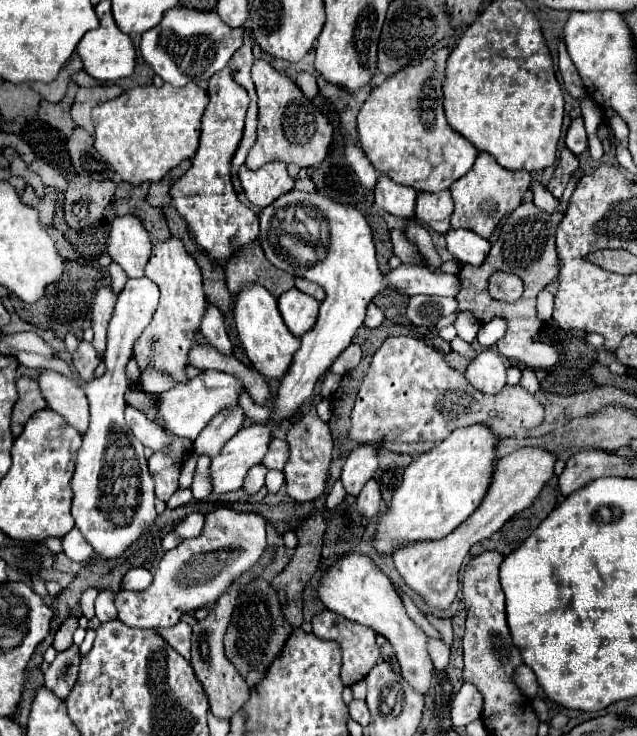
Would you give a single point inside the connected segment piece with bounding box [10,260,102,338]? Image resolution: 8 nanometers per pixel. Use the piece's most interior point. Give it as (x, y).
(63, 309)

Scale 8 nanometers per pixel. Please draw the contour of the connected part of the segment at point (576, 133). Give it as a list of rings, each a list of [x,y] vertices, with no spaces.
[[[574,118],[570,128],[568,128],[568,134],[566,134],[566,146],[570,148],[570,152],[574,152],[576,156],[580,156],[586,146],[588,146],[588,136],[586,136],[586,130],[584,130],[584,120],[582,118]]]

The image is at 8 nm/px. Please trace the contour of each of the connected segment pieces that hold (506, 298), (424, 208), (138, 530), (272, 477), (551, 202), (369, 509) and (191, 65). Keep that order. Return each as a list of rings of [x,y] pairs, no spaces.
[[[494,272],[490,276],[490,296],[496,300],[512,303],[518,300],[524,291],[521,279],[506,272]]]
[[[440,190],[438,194],[420,192],[416,200],[416,218],[426,222],[436,232],[446,234],[450,230],[452,214],[452,194],[450,190]]]
[[[142,276],[126,282],[122,292],[118,294],[108,326],[108,348],[104,352],[106,372],[98,380],[75,380],[68,364],[59,358],[47,359],[31,352],[20,352],[17,356],[19,364],[28,368],[46,368],[65,375],[75,381],[88,396],[90,426],[76,454],[76,468],[70,480],[70,488],[74,492],[72,516],[76,520],[76,528],[82,532],[92,550],[106,560],[122,556],[144,532],[154,526],[158,516],[154,508],[154,480],[146,466],[144,446],[134,438],[134,434],[130,434],[130,428],[124,422],[124,392],[130,388],[126,378],[126,364],[132,356],[134,342],[140,338],[142,330],[154,316],[158,298],[158,284],[150,282],[150,278]]]
[[[268,470],[268,474],[266,474],[266,488],[268,488],[268,492],[272,492],[272,494],[280,492],[282,484],[284,484],[284,474],[276,472],[276,470]]]
[[[533,171],[531,174],[530,189],[534,192],[534,204],[544,210],[544,212],[556,212],[560,206],[560,200],[554,198],[550,192],[546,192],[542,185],[537,182],[537,172]]]
[[[370,480],[364,490],[358,494],[358,512],[368,518],[368,520],[374,520],[378,514],[380,514],[380,490],[378,490],[378,484],[376,480]]]
[[[172,8],[162,22],[142,34],[140,52],[150,68],[168,84],[184,86],[188,82],[204,84],[212,74],[220,72],[232,54],[244,44],[244,28],[230,28],[214,12],[198,12],[190,8]]]

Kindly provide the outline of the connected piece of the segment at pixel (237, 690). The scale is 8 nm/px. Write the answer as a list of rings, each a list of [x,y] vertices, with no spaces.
[[[238,580],[218,598],[214,610],[210,612],[210,616],[206,620],[200,620],[194,624],[192,628],[192,658],[190,658],[190,664],[198,676],[198,680],[202,682],[204,686],[204,692],[208,696],[208,702],[210,702],[210,710],[216,718],[226,718],[230,720],[242,706],[244,702],[248,700],[250,696],[250,686],[246,684],[246,680],[238,674],[238,670],[234,670],[234,666],[230,666],[230,660],[226,658],[224,654],[224,646],[222,646],[222,638],[224,638],[224,632],[228,628],[228,622],[230,622],[230,616],[232,616],[232,610],[234,610],[234,604],[236,604],[236,598],[238,598],[238,592],[244,590],[244,584],[240,584]]]

